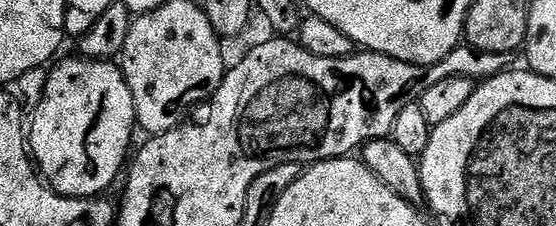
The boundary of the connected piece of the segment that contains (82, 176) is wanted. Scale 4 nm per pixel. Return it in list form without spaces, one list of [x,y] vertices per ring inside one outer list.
[[[59,58],[49,68],[42,100],[34,111],[34,120],[28,123],[28,150],[41,178],[56,194],[68,199],[93,199],[106,193],[118,174],[119,179],[123,174],[136,132],[136,116],[132,89],[128,89],[117,62],[77,58]]]

